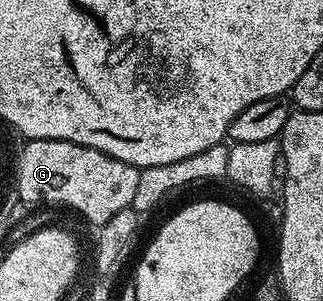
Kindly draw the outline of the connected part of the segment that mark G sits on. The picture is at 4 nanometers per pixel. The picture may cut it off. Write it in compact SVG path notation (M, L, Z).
M31 138L25 145L18 154L16 193L26 204L51 202L54 206L66 206L62 208L69 208L75 215L103 219L115 216L133 203L139 167L64 140Z

